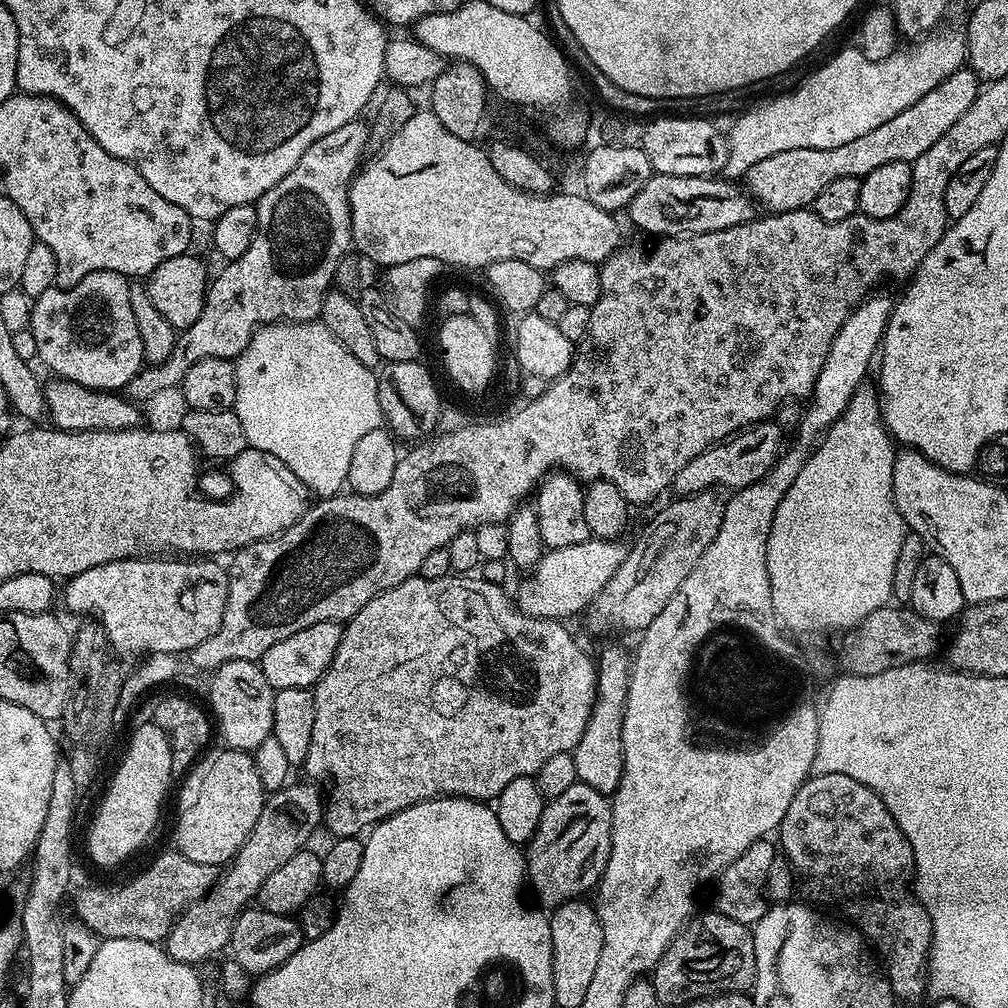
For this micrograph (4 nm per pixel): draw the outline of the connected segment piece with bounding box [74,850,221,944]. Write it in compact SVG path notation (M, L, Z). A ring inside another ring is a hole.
M164 852L145 872L140 872L121 888L84 888L76 896L75 919L81 920L97 938L138 938L151 944L163 941L172 924L194 902L198 902L220 879L221 869L206 862L190 862L181 852Z

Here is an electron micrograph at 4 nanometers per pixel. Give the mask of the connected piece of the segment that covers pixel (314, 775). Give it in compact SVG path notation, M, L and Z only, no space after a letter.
M417 574L366 602L366 606L362 606L362 610L358 610L358 614L354 614L343 625L338 650L324 677L314 686L314 734L310 738L310 754L306 754L302 772L308 775L305 777L309 781L319 782L326 789L322 824L333 832L333 837L360 836L395 812L439 796L495 801L496 796L502 794L502 789L514 782L514 778L535 777L544 763L554 758L554 754L571 752L578 746L582 730L586 730L586 722L596 701L596 666L593 657L588 657L580 649L579 642L564 629L561 621L543 620L526 614L509 593L507 596L503 592L505 589L501 585L481 578L471 580L468 576L456 575L426 578Z

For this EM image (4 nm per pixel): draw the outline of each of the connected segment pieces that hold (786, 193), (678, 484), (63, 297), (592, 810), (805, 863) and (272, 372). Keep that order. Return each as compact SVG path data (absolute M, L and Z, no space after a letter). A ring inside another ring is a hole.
M967 66L959 68L954 74L950 74L950 78L934 86L930 94L918 98L914 106L906 106L902 114L894 114L890 122L882 122L882 126L868 131L867 134L861 134L860 137L850 142L845 142L843 146L799 148L798 150L782 150L782 154L770 154L770 158L762 158L762 162L754 162L754 166L748 168L742 177L743 183L753 201L759 207L761 204L764 207L761 209L769 213L807 208L814 202L814 198L818 198L819 192L829 182L835 182L837 178L863 178L866 174L870 174L870 170L878 170L878 166L886 166L886 162L911 162L917 160L922 154L926 154L926 150L930 150L930 146L934 146L934 142L938 142L938 138L942 138L942 134L946 134L946 130L950 130L950 126L954 126L954 122L958 122L958 118L962 118L966 110L970 110L970 104L974 102L981 87L981 81L971 68Z
M775 419L763 420L761 424L752 424L748 428L734 436L729 436L727 440L712 445L698 458L690 458L682 470L672 480L671 491L677 497L693 496L696 492L706 492L709 490L735 490L745 488L758 482L776 464L776 459L780 457L782 449L785 447L785 429L776 422Z
M95 272L94 274L86 274L86 278L82 278L82 282L78 282L74 286L69 288L54 286L50 290L46 290L46 294L35 297L32 305L30 327L34 334L34 342L38 342L36 354L39 363L44 363L52 371L52 374L55 374L61 380L73 380L87 388L94 388L98 392L115 393L117 390L123 390L146 364L144 351L142 350L142 334L138 334L138 322L134 322L134 313L130 311L130 290L128 285L129 281L125 277L118 275L117 272Z
M577 782L574 786L570 786L570 790L558 794L558 798L547 801L542 814L542 822L526 845L526 880L531 891L532 888L536 891L537 898L535 899L545 909L551 910L562 902L579 900L585 894L591 893L600 883L600 876L606 870L611 845L612 805L605 793Z
M822 772L813 774L808 777L808 781L800 787L798 794L794 794L794 802L790 802L790 807L786 810L786 818L782 818L778 829L778 848L782 853L783 859L792 865L792 871L796 873L801 881L804 880L820 895L820 900L824 904L833 904L840 912L845 912L849 916L851 923L855 925L865 941L884 959L883 967L886 969L886 975L892 994L897 1001L916 1000L920 995L925 995L928 987L928 952L932 948L932 920L928 917L928 912L920 904L920 900L916 897L914 887L914 877L916 874L916 863L914 862L914 854L910 842L906 838L906 834L902 834L902 830L898 826L898 822L894 822L894 818L890 814L890 810L886 810L886 806L882 802L882 798L878 798L878 794L874 794L874 790L870 790L866 786L862 786L862 782L854 782L854 778L846 778L846 774L836 774L835 772Z
M319 322L265 324L264 327L259 328L252 335L252 341L246 346L244 353L236 357L234 363L236 366L236 403L234 411L238 422L242 422L242 430L246 430L249 448L257 448L266 454L274 454L274 458L278 458L286 466L290 466L290 470L294 474L298 474L298 478L308 487L309 493L316 495L317 492L317 497L320 498L337 495L348 483L350 458L353 457L354 446L370 430L379 428L384 424L382 406L378 402L377 373L371 368L362 366L362 362L358 362L358 358L354 358L354 354L350 354L350 350L346 350L346 346L342 346L342 342L338 342L338 338L334 338L334 334L330 334L328 327Z

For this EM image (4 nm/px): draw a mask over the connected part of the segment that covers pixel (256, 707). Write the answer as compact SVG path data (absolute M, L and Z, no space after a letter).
M255 660L226 662L211 673L210 679L212 679L212 685L208 688L208 700L212 703L210 712L214 717L218 736L224 739L221 741L230 748L239 748L241 750L257 748L267 736L272 734L272 723L274 722L274 690L266 682L259 663Z

